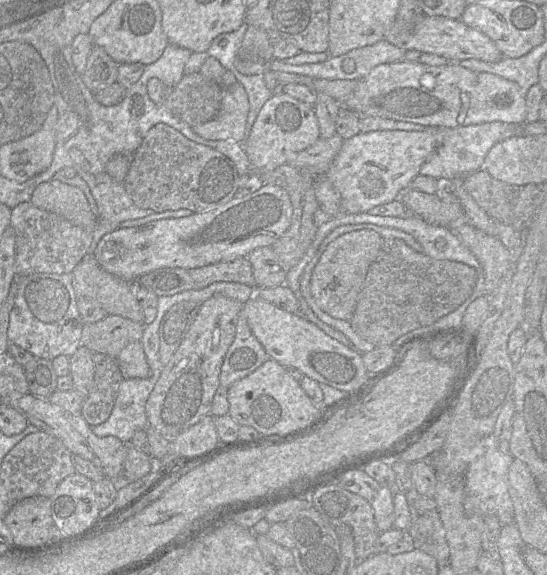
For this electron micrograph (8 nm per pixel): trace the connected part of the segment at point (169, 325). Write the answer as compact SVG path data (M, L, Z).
M183 301L173 305L163 317L159 326L159 359L167 365L193 323L199 304Z

